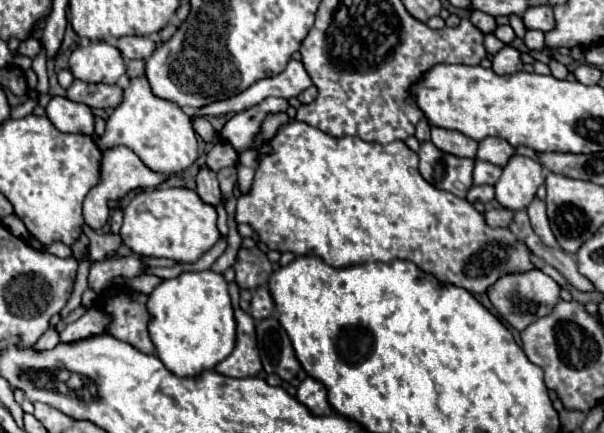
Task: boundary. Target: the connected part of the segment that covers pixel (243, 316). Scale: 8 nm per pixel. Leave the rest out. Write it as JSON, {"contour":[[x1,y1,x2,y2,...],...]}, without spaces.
{"contour":[[235,301,235,321,237,321,237,343,233,353,215,365,215,371,227,377,253,377,261,371,255,325,249,313,245,313]]}

